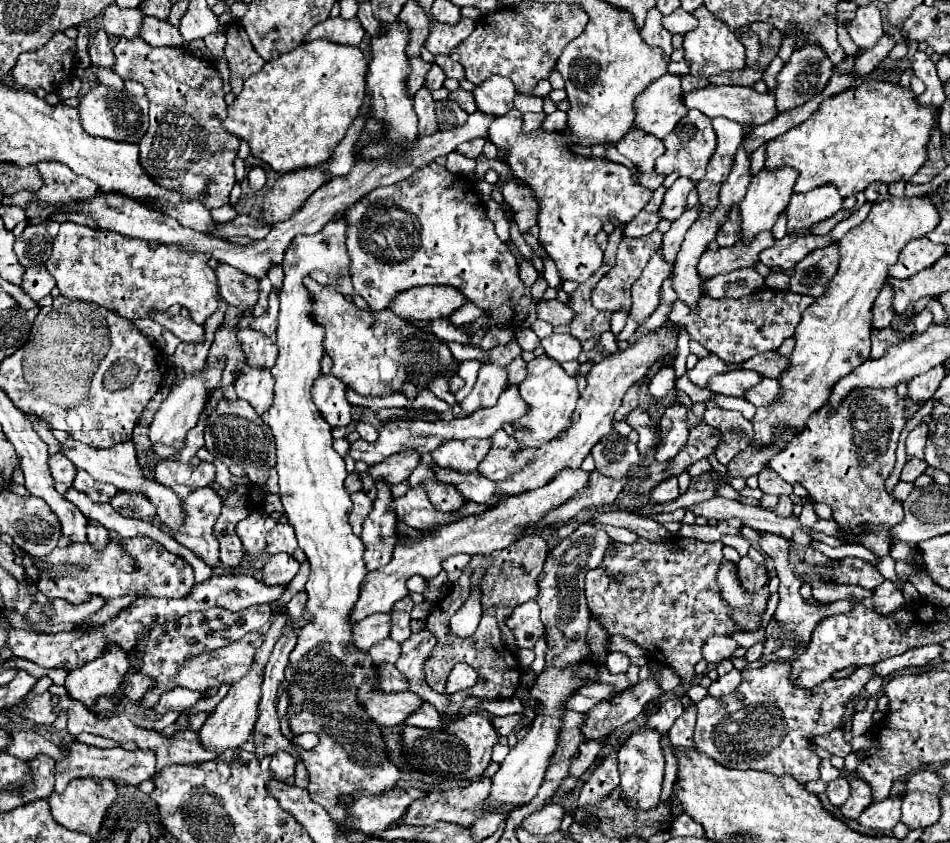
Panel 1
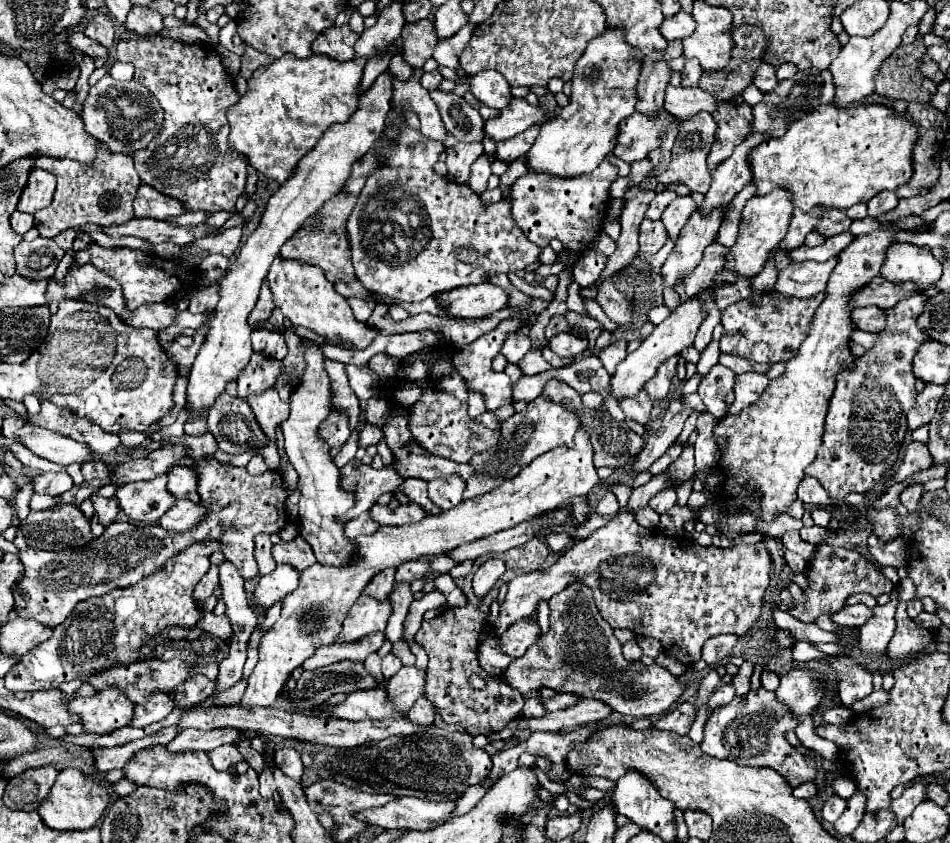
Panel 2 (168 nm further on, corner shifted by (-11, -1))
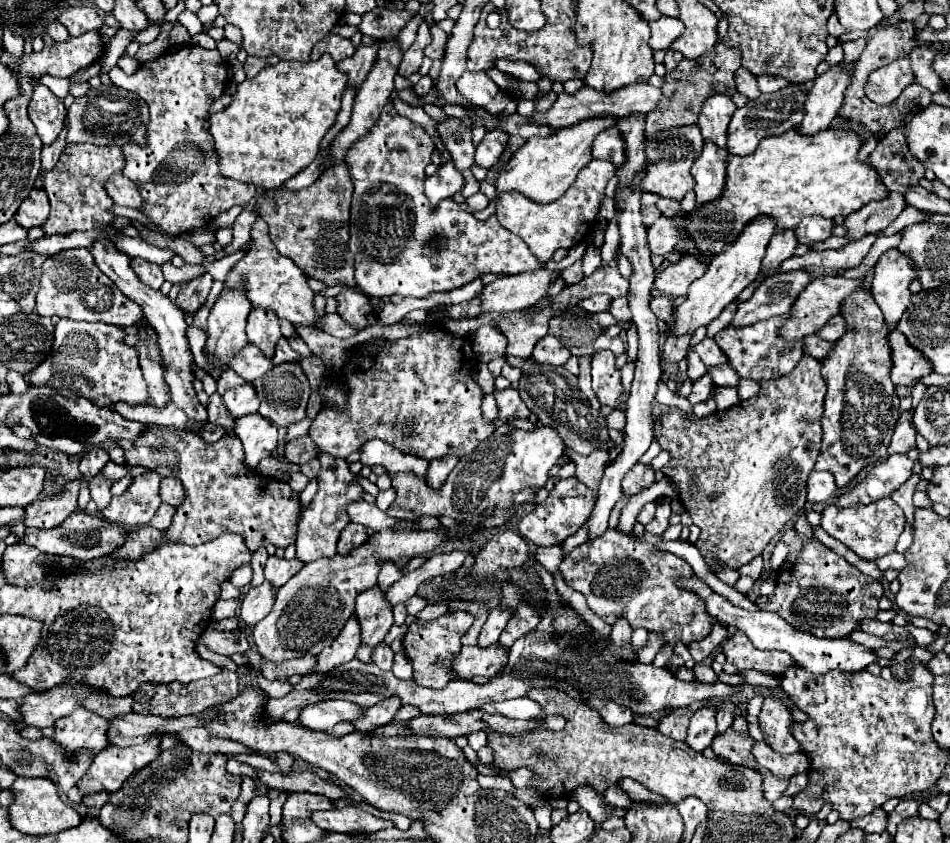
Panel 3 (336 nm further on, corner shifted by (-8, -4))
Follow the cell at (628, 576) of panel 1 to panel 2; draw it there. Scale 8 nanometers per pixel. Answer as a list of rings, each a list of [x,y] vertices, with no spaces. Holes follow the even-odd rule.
[[[666,473],[654,475],[646,485],[632,491],[628,505],[620,509],[608,525],[594,531],[588,539],[576,543],[572,549],[564,551],[558,561],[550,569],[538,569],[528,575],[514,577],[508,583],[508,595],[506,601],[500,605],[500,617],[492,623],[492,633],[502,635],[512,623],[516,623],[522,617],[528,617],[538,611],[540,601],[548,601],[554,593],[560,593],[568,583],[574,579],[592,587],[596,607],[600,609],[602,617],[610,623],[612,629],[630,629],[636,635],[652,637],[662,643],[664,651],[670,651],[672,657],[676,657],[682,665],[692,667],[696,661],[700,661],[702,645],[720,633],[734,633],[738,637],[744,637],[752,631],[752,627],[760,621],[762,605],[764,605],[764,593],[770,583],[770,555],[766,551],[764,543],[756,545],[734,545],[734,547],[702,547],[694,541],[680,539],[680,537],[666,537],[658,535],[656,531],[650,531],[642,527],[634,517],[634,507],[644,507],[648,501],[660,493],[662,489],[670,487],[672,481]]]

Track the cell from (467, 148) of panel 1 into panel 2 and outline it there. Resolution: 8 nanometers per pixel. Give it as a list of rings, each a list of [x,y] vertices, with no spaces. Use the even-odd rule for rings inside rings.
[[[446,133],[446,165],[448,165],[448,179],[456,183],[466,183],[470,165],[484,153],[482,143],[458,143],[454,135]]]

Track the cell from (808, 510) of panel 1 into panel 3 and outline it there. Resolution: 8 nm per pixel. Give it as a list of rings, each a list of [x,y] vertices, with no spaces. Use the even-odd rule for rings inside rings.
[[[891,498],[877,500],[877,502],[871,502],[871,504],[855,504],[851,508],[837,508],[837,506],[831,504],[823,510],[821,528],[829,536],[833,536],[839,542],[849,544],[849,548],[857,550],[857,556],[861,560],[875,562],[881,556],[895,550],[897,538],[901,536],[901,532],[905,528],[905,516],[903,516],[903,510]]]

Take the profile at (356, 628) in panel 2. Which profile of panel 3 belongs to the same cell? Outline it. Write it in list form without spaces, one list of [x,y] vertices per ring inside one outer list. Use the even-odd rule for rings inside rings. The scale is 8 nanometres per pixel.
[[[351,616],[347,620],[345,628],[335,638],[335,644],[327,646],[321,654],[317,654],[317,664],[313,666],[311,672],[325,674],[325,672],[331,672],[333,668],[353,660],[359,644],[361,644],[361,628],[357,628],[357,620],[353,620],[353,616]]]

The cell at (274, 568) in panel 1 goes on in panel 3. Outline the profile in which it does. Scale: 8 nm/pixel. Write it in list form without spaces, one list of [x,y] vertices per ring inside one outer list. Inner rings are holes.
[[[263,582],[257,588],[251,588],[241,600],[239,620],[247,626],[255,626],[271,612],[273,600],[275,600],[275,588],[269,588],[269,582]]]

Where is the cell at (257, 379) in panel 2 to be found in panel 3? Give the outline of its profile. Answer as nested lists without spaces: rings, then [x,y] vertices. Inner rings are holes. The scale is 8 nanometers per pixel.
[[[247,382],[243,386],[227,390],[223,394],[223,406],[237,420],[237,418],[243,418],[247,414],[257,412],[259,400],[257,400],[257,394],[253,392],[253,386]]]

